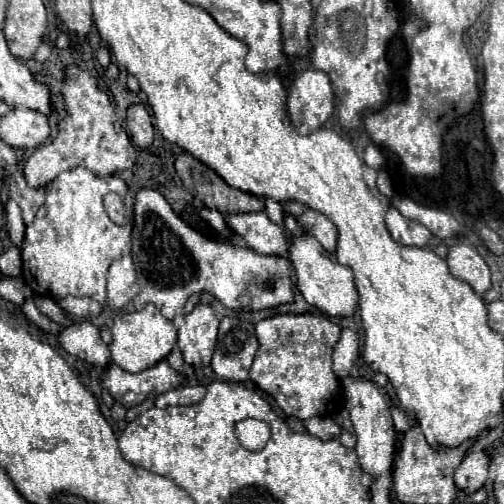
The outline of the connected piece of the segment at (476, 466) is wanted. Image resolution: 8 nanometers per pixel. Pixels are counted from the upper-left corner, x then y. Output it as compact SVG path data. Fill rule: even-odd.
M469 451L461 465L455 469L455 485L465 493L473 495L475 491L485 487L485 481L489 479L489 457L487 451Z

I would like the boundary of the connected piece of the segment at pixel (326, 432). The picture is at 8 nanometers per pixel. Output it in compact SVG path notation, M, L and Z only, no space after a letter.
M319 415L317 417L311 417L311 419L303 421L303 427L311 435L315 435L315 437L319 437L323 441L337 439L341 435L341 427L333 419L329 419L329 417L319 417Z

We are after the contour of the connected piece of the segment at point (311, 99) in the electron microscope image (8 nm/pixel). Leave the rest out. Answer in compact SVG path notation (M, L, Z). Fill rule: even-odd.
M307 69L287 93L287 113L299 135L321 129L333 113L333 91L323 71Z

